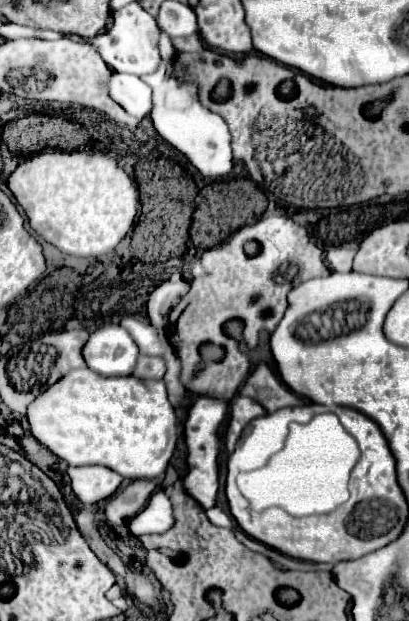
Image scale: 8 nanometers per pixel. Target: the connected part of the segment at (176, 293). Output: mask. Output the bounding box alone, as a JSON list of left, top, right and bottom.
[147,281,189,329]

